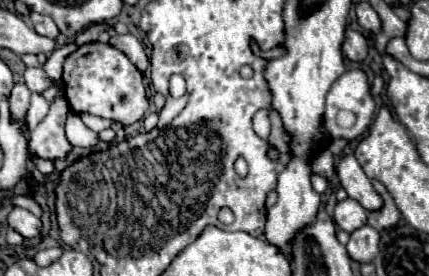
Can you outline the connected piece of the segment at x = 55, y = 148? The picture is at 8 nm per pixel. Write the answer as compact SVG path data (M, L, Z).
M58 92L57 99L50 105L49 112L29 138L29 156L43 160L61 160L71 154L73 146L65 138L65 118L69 114L67 99Z

